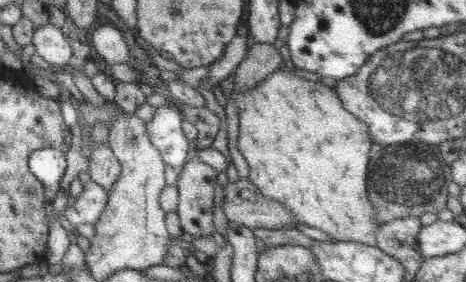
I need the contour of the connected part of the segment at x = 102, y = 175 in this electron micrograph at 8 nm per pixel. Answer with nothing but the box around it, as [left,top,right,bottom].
[88,143,121,192]

